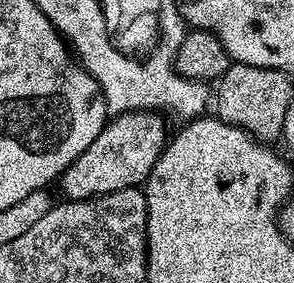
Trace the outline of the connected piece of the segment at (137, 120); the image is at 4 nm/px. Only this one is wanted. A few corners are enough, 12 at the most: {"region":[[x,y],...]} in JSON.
{"region":[[113,115],[59,177],[63,199],[143,185],[170,139],[163,115]]}

